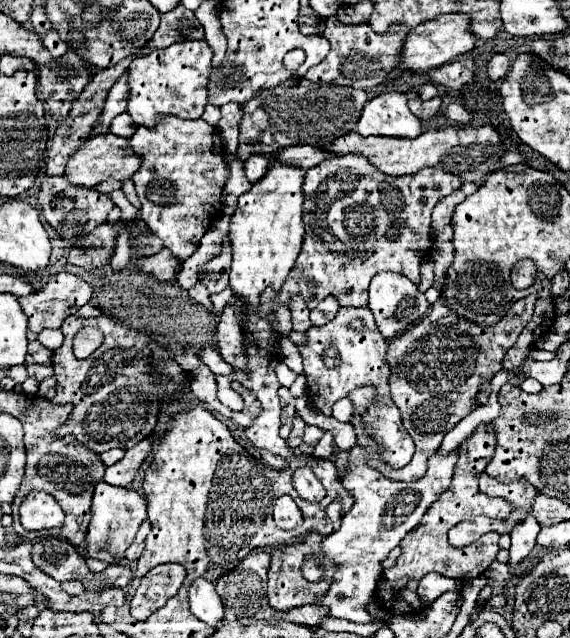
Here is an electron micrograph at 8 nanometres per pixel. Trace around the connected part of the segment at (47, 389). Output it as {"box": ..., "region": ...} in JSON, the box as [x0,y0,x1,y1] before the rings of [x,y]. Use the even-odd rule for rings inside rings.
{"box":[39,375,57,399],"region":[[[51,375],[51,377],[43,379],[43,381],[41,381],[41,385],[39,385],[39,395],[41,395],[41,397],[45,397],[45,399],[53,399],[53,395],[55,395],[55,385],[57,385],[55,375]]]}

